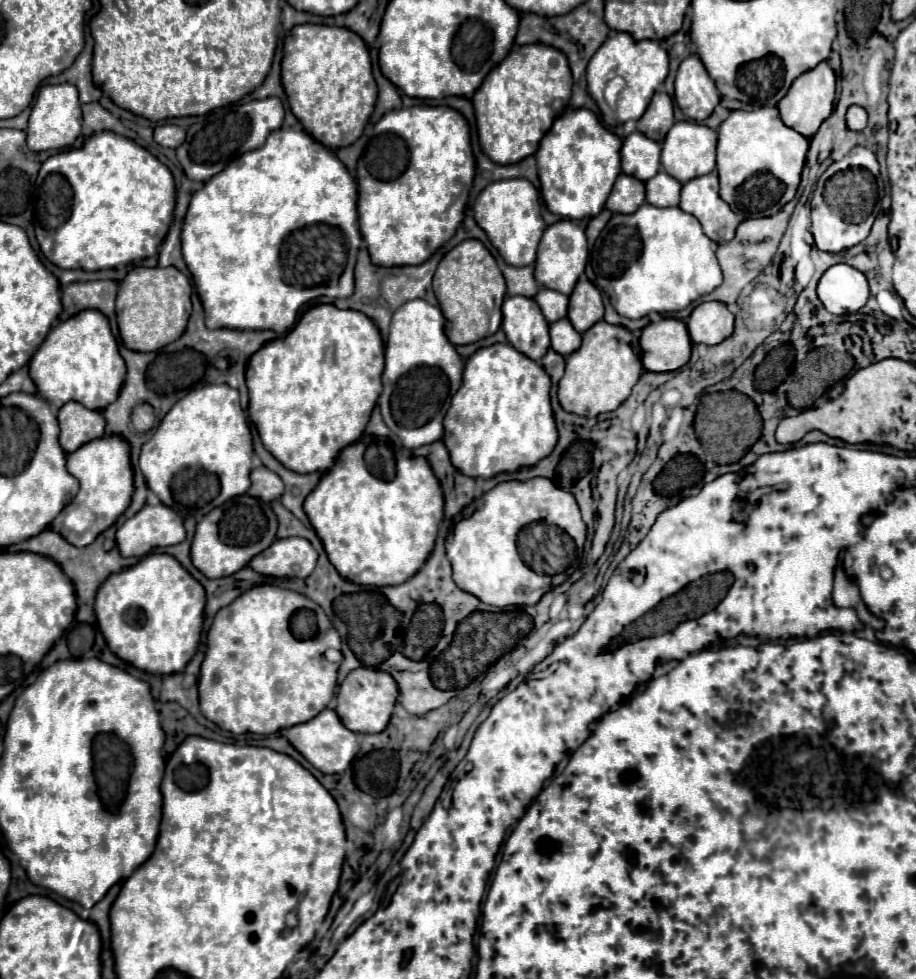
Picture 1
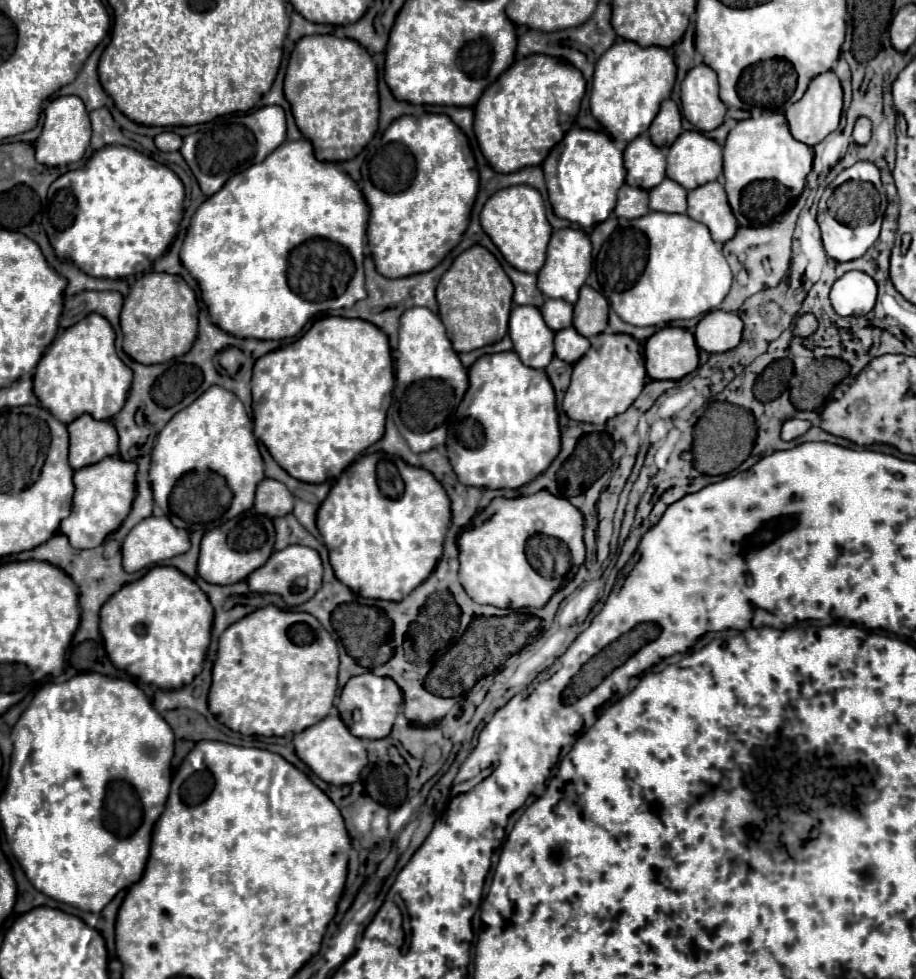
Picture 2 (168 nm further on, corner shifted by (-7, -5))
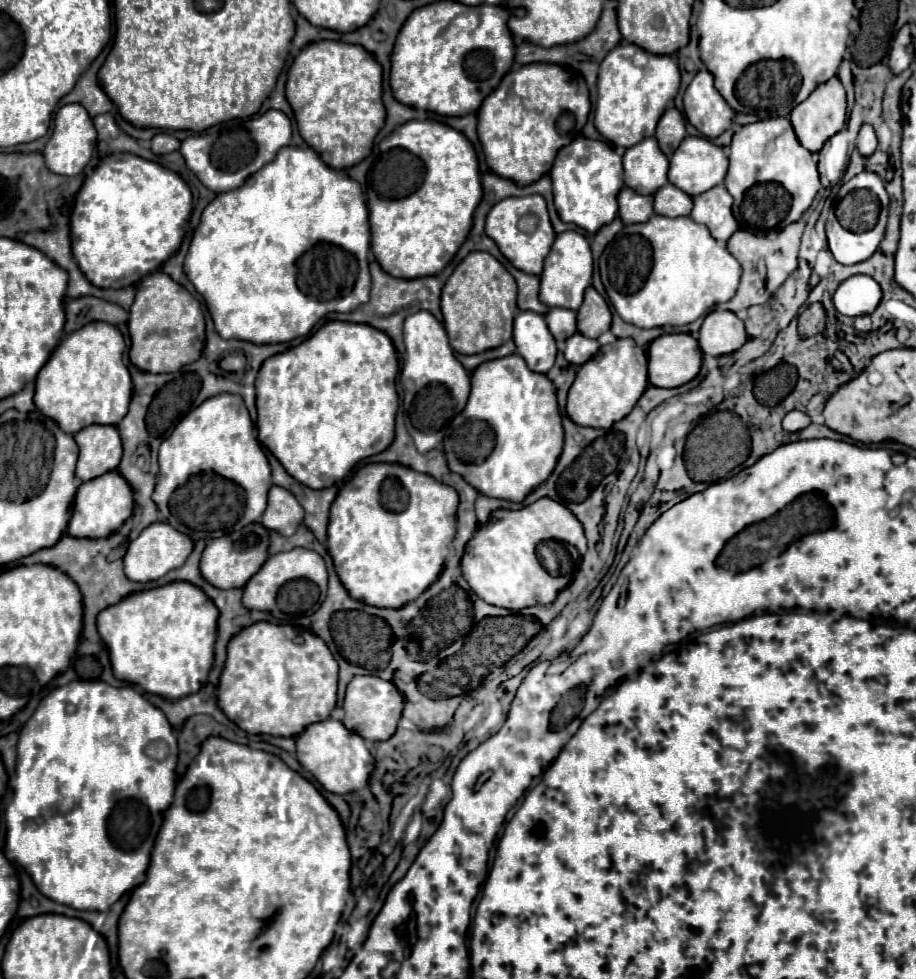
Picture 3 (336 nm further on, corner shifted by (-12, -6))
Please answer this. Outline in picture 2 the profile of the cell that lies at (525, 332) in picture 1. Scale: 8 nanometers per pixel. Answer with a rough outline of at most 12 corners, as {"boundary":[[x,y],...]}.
{"boundary":[[515,305],[509,337],[519,359],[545,369],[553,331],[537,307]]}

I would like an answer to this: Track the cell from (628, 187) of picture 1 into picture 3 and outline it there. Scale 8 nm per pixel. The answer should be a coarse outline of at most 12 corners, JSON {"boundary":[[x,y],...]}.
{"boundary":[[632,188],[618,196],[624,224],[646,222],[654,214],[652,196]]}

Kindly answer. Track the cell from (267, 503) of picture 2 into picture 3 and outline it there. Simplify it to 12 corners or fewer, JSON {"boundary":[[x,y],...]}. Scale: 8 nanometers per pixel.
{"boundary":[[272,486],[262,524],[292,536],[304,508],[286,488]]}

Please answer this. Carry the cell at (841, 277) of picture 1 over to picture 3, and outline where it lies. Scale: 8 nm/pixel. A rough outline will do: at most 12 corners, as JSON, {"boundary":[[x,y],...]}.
{"boundary":[[854,274],[834,292],[840,314],[872,314],[882,290],[874,278]]}

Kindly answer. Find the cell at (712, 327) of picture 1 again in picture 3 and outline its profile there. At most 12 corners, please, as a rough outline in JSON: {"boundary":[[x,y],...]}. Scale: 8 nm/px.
{"boundary":[[712,310],[700,328],[700,348],[732,354],[746,342],[744,322]]}

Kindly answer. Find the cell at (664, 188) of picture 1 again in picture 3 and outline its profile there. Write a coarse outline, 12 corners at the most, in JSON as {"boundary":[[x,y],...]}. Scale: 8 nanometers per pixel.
{"boundary":[[666,184],[654,194],[654,212],[688,216],[692,196]]}

